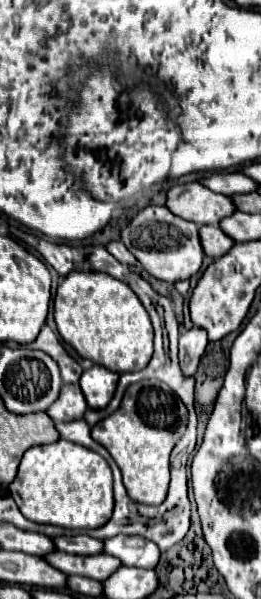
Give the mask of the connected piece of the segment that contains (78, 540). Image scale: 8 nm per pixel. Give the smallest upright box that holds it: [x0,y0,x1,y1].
[54,535,104,555]

